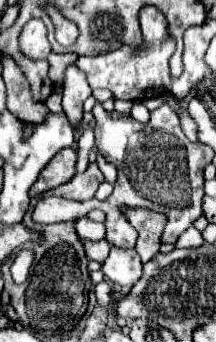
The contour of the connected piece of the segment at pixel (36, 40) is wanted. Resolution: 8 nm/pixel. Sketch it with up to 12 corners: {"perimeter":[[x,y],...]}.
{"perimeter":[[31,21],[19,37],[29,59],[47,59],[51,73],[59,73],[57,59],[47,41],[43,21]]}

